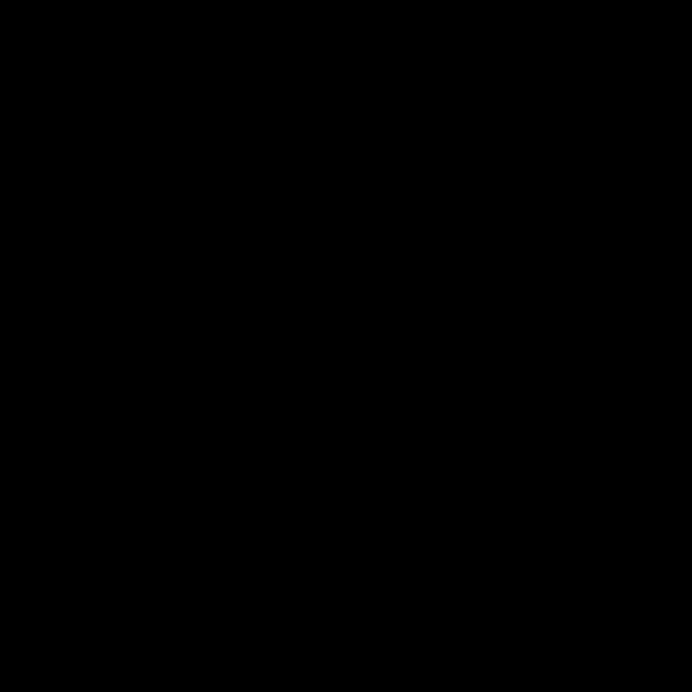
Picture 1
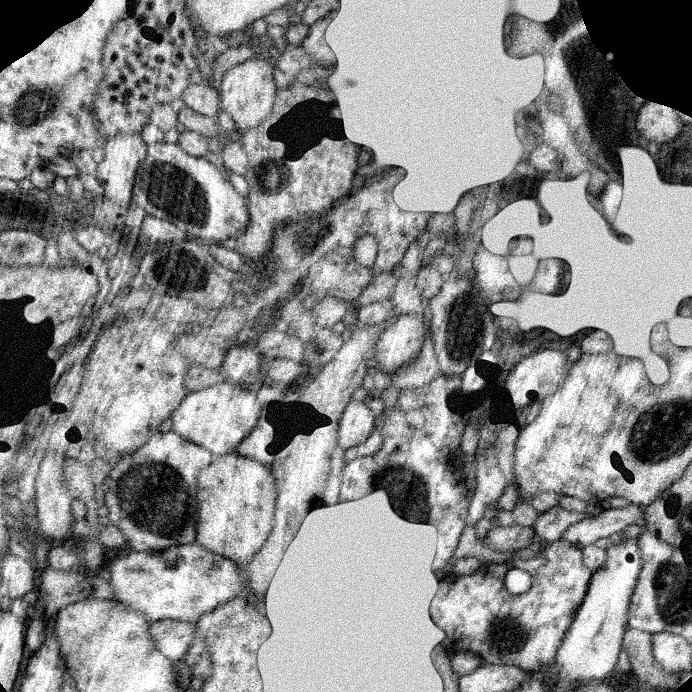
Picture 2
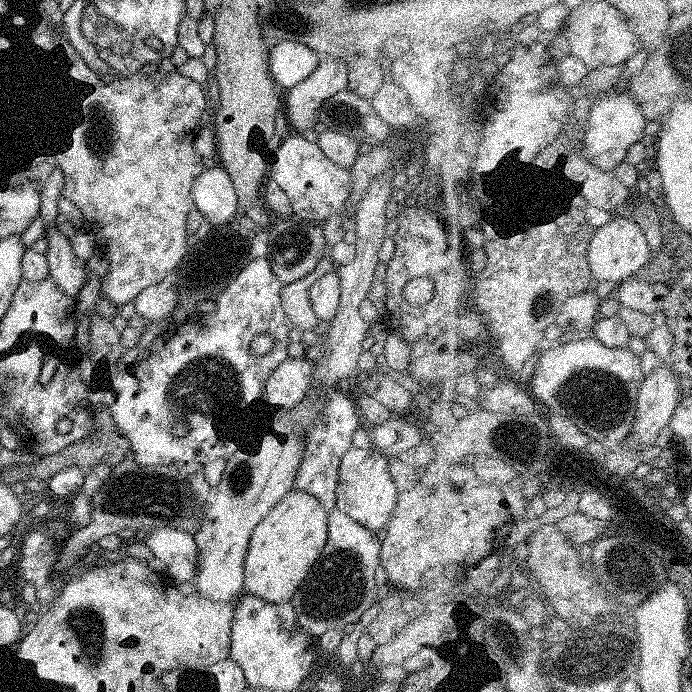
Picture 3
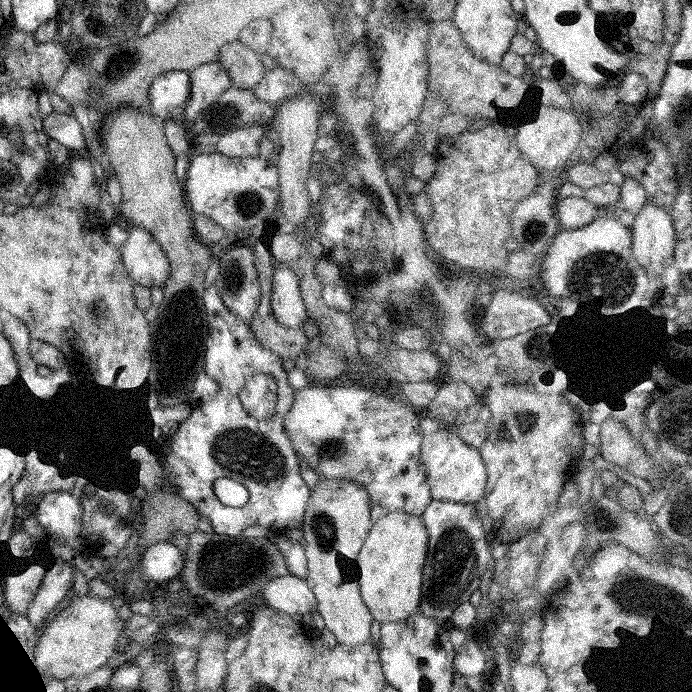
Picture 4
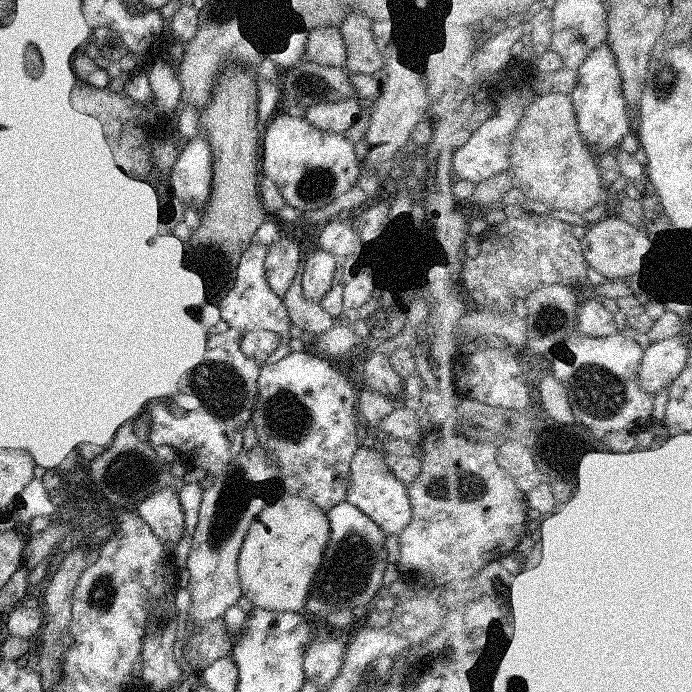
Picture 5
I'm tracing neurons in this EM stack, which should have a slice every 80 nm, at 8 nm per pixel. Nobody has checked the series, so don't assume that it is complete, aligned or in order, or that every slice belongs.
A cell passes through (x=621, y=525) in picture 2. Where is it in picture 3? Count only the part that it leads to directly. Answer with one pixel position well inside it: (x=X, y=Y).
(x=64, y=267)

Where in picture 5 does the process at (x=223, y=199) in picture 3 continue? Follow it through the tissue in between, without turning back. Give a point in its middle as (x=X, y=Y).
(x=190, y=181)

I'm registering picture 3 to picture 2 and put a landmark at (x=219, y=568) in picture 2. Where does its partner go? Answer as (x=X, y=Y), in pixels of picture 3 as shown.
(x=255, y=600)

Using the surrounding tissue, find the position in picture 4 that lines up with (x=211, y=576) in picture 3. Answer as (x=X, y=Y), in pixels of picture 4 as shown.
(x=341, y=614)

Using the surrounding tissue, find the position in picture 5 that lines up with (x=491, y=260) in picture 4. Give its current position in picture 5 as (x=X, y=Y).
(x=504, y=319)

